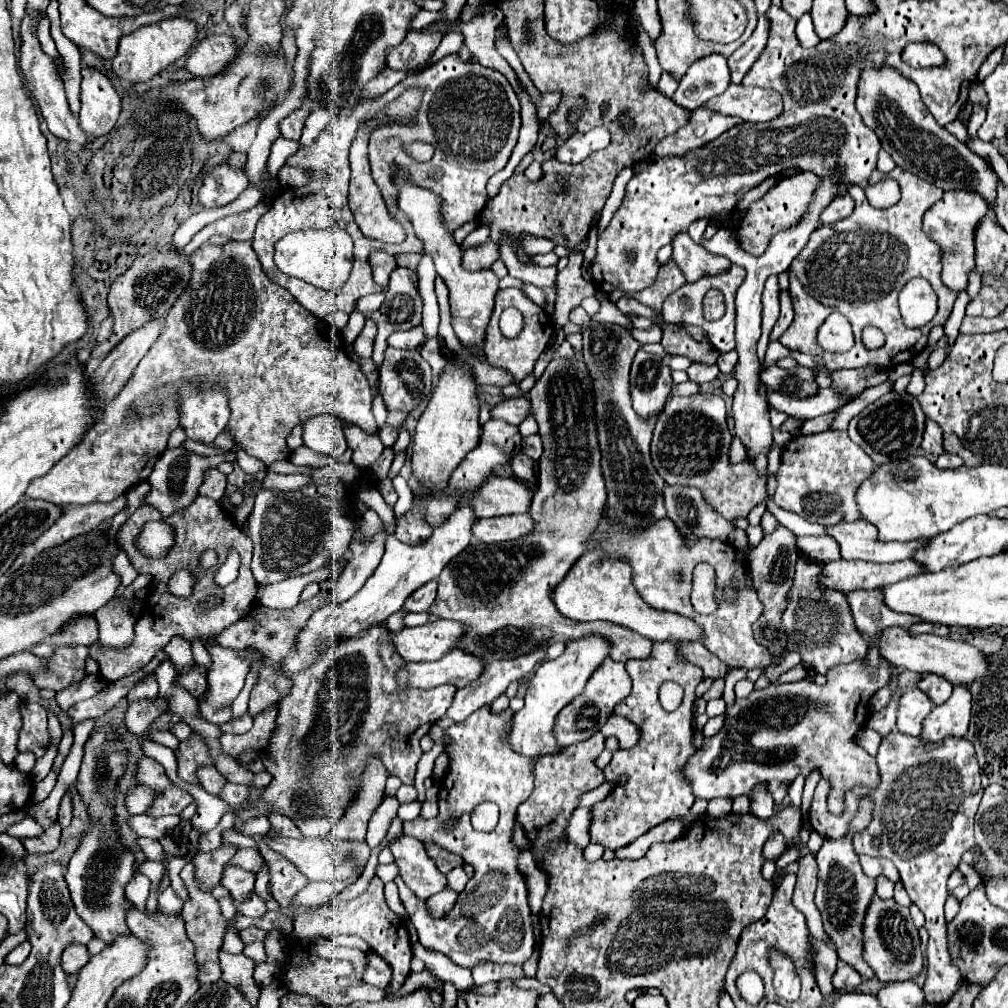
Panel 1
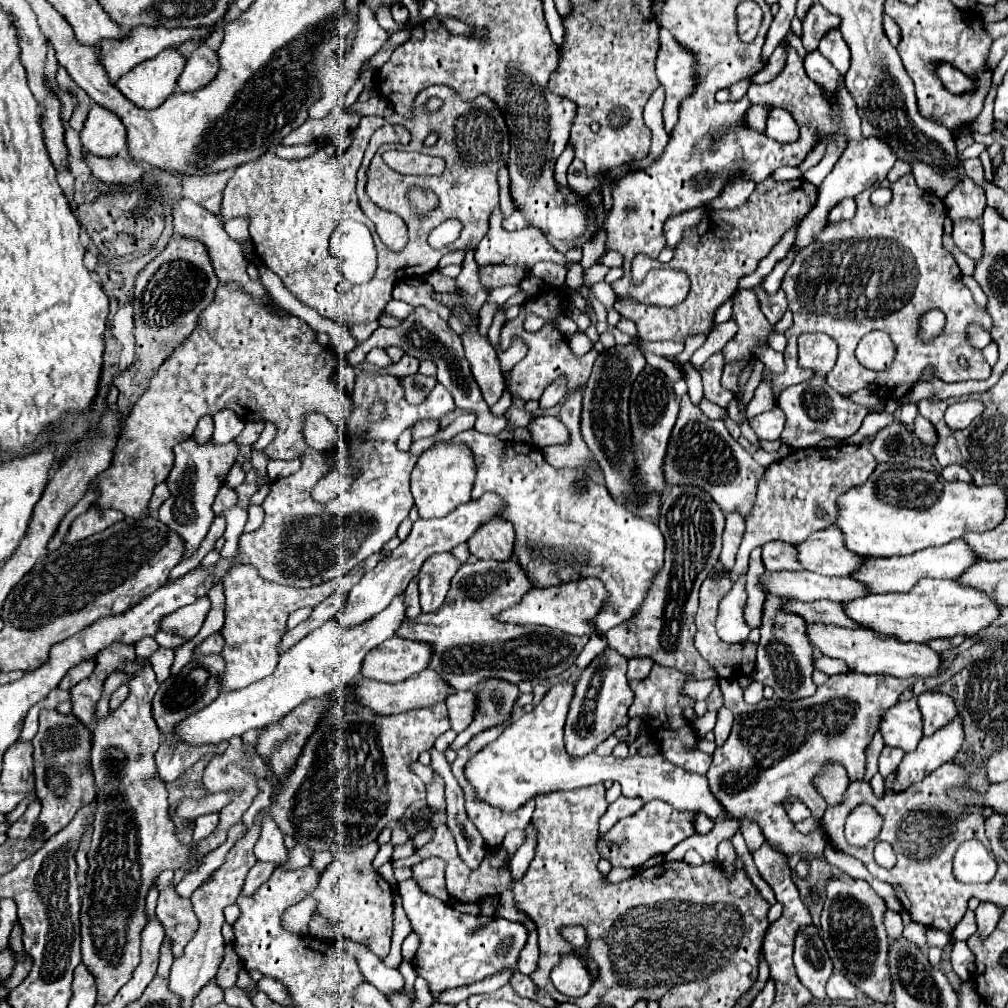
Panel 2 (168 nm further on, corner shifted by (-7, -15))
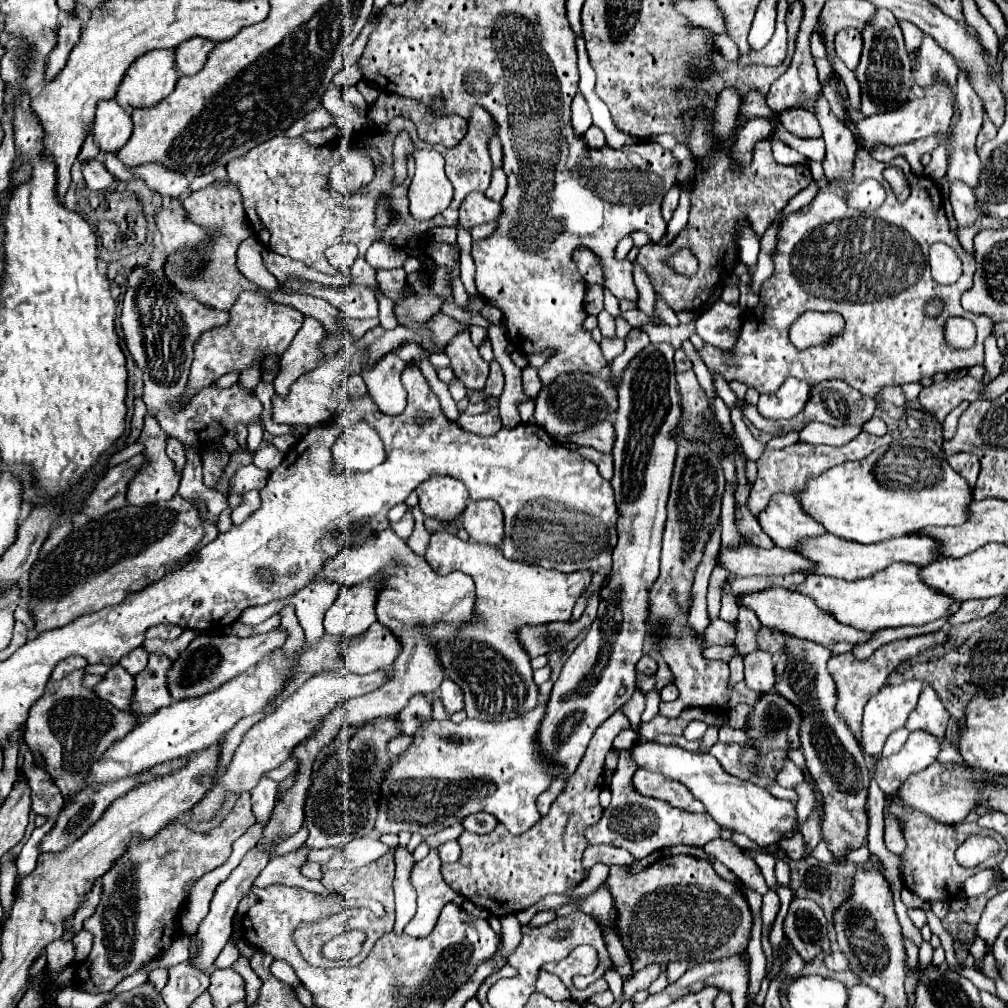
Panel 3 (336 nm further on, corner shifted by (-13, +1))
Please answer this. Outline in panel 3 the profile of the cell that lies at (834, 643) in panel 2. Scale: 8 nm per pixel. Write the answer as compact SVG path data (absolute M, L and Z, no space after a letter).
M768 588L762 592L752 592L746 594L740 604L744 604L746 608L754 610L758 620L774 630L792 634L796 638L806 638L812 642L818 642L822 646L832 646L836 642L850 642L850 644L864 644L868 642L874 634L870 632L860 632L856 628L848 628L848 624L840 624L836 618L828 616L828 612L820 612L820 608L816 608L816 602L808 596L800 596L796 592L784 590L784 588Z

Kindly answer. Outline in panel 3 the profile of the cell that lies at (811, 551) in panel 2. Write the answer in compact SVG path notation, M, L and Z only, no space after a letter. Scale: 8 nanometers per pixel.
M792 494L772 496L768 508L760 512L758 522L776 546L788 550L798 550L804 540L826 534L824 526L818 520L812 520L812 516L806 516L800 508L800 500Z

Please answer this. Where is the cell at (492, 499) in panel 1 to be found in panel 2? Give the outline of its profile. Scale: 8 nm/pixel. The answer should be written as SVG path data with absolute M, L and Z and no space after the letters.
M486 494L486 496L482 496L482 500L474 500L474 502L466 502L466 504L458 506L458 510L450 512L444 518L416 520L414 526L412 526L410 536L398 548L394 548L384 560L380 560L378 566L374 570L370 570L350 590L342 614L334 616L334 620L342 626L354 628L354 626L370 620L372 616L376 616L384 608L388 608L392 598L402 594L406 590L408 582L418 576L420 566L426 562L426 558L430 558L432 554L438 554L438 552L450 552L454 546L466 542L472 536L472 532L476 532L476 528L480 524L484 524L486 520L498 518L498 508L502 508L502 500L498 500L498 496L494 496L494 494Z

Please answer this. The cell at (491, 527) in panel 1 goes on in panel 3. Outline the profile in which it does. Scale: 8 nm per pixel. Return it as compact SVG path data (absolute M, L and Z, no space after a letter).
M492 500L470 502L464 510L464 528L474 542L500 546L504 540L504 516Z

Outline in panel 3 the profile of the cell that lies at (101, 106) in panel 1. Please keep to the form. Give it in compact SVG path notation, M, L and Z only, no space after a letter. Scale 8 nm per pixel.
M104 100L96 106L92 122L92 134L104 152L118 152L132 134L130 114L116 104L116 100Z

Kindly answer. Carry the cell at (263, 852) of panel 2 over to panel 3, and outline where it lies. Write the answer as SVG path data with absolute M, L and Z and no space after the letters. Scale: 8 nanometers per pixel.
M262 778L256 788L252 788L252 812L256 816L258 824L266 824L272 816L276 794L278 794L278 784L274 780Z

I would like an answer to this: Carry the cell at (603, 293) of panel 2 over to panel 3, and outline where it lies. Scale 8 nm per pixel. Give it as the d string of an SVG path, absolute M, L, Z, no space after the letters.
M608 288L604 290L604 298L606 298L604 300L604 310L610 312L614 318L618 318L618 314L620 314L620 310L618 310L618 298Z

